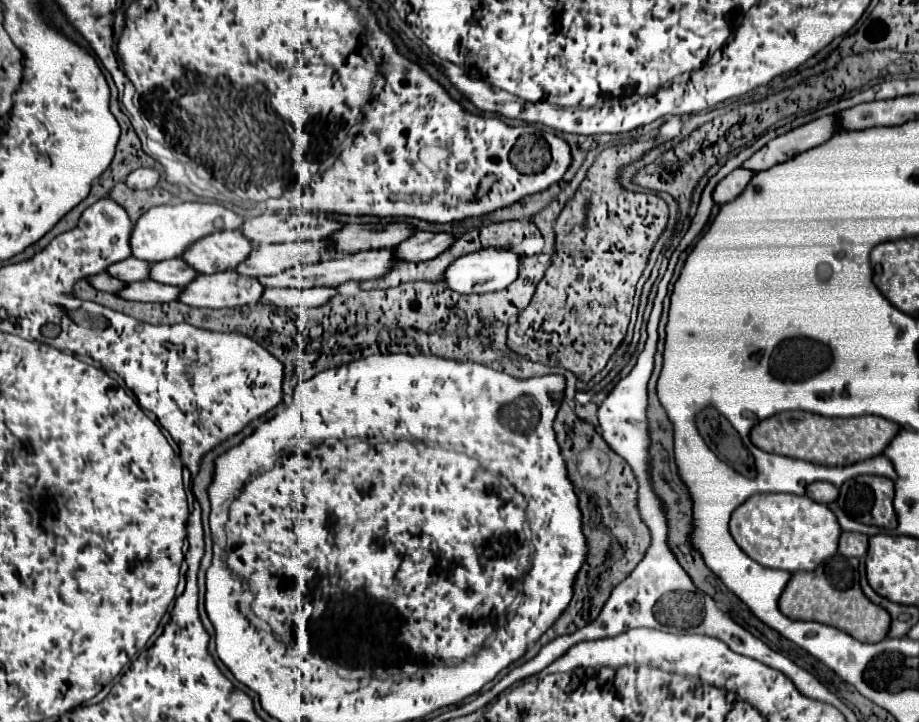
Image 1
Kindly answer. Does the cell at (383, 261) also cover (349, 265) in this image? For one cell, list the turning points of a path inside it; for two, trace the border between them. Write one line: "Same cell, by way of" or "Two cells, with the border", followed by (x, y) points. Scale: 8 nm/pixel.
Same cell, by way of (366, 266)

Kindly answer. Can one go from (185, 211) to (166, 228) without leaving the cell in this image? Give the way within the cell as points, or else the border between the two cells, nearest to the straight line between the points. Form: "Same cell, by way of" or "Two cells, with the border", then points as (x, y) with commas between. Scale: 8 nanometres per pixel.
Same cell, by way of (180, 227)

